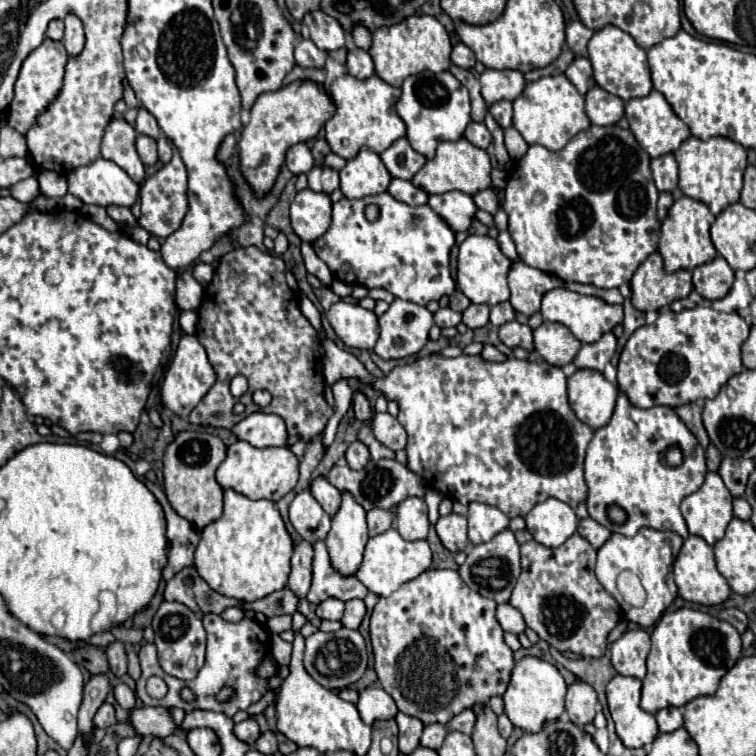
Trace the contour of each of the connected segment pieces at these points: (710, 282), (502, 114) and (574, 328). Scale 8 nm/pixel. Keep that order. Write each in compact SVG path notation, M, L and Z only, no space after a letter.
M717 255L711 263L693 269L693 287L707 301L723 299L729 293L733 281L735 273L721 255Z
M497 101L497 103L493 103L489 107L489 113L495 117L495 121L497 121L497 125L501 129L509 129L513 125L511 123L511 119L513 119L513 105L509 101Z
M563 287L553 289L543 295L543 305L541 305L541 315L545 321L557 321L571 329L571 333L581 341L581 343L595 343L599 341L605 333L609 333L615 325L623 323L623 307L615 303L607 303L597 295L581 295L575 291L567 291Z

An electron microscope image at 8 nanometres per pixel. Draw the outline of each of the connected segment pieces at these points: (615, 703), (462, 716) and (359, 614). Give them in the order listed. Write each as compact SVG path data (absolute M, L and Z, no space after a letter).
M615 675L607 685L607 705L615 731L625 747L651 747L659 735L657 721L639 707L641 681L635 677Z
M467 709L467 711L463 711L463 713L459 713L459 715L455 715L451 721L449 721L449 731L461 731L461 733L467 733L467 735L471 735L473 733L473 729L475 729L475 713L471 711L471 709Z
M353 599L353 601L345 603L345 613L343 613L343 619L341 619L343 627L357 629L361 625L363 617L365 617L365 605L363 605L361 599Z

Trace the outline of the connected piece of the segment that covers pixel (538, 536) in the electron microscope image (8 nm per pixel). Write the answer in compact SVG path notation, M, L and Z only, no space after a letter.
M547 499L537 503L527 513L525 523L527 531L537 543L545 547L559 547L577 531L579 519L567 503L559 499Z

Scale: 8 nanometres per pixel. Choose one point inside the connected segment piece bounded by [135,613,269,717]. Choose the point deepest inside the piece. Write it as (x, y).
(233, 649)

